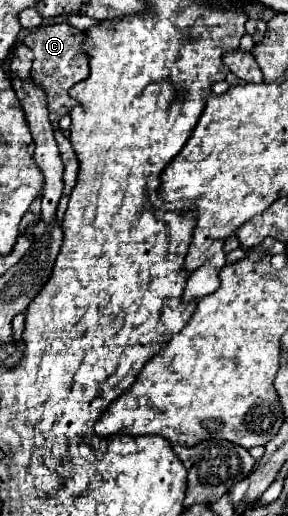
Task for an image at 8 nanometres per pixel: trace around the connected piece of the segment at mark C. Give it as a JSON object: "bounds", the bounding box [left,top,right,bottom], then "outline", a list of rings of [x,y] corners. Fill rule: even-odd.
{"bounds":[24,21,89,127],"outline":[[[62,21],[62,23],[48,23],[38,27],[36,31],[32,31],[30,35],[26,35],[24,43],[32,49],[34,53],[34,61],[32,61],[32,81],[46,93],[46,101],[50,107],[50,121],[54,127],[58,127],[58,121],[72,109],[78,105],[78,101],[74,101],[68,93],[68,89],[72,85],[76,85],[78,81],[86,79],[89,75],[89,58],[82,51],[82,43],[84,43],[84,33],[76,27],[72,27],[70,23]]]}

